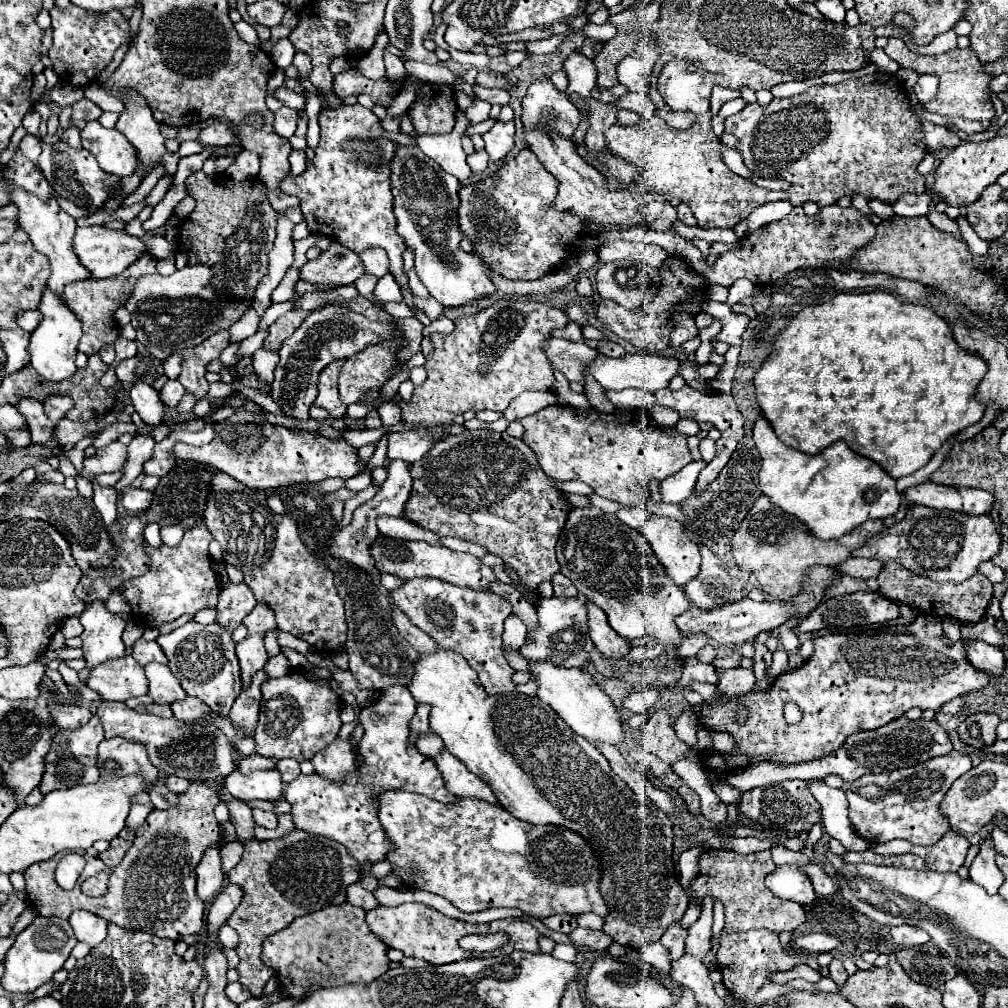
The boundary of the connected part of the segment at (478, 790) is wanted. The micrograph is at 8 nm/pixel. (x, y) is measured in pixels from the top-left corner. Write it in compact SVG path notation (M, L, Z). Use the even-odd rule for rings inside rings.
M443 750L433 760L437 768L441 770L445 786L451 794L459 798L477 798L477 800L485 800L491 804L499 804L491 788L483 780L479 780L475 774L471 774L465 768L465 764L461 764L461 760L457 760L453 754Z

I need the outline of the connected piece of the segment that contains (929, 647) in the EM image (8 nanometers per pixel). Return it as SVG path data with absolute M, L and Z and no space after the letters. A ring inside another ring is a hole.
M919 616L913 624L903 628L883 628L883 630L865 630L861 634L825 634L817 636L813 640L815 652L813 656L799 668L789 670L777 676L775 684L771 686L771 692L749 692L744 696L713 696L703 702L699 720L705 728L713 732L729 732L735 738L737 750L731 754L723 754L717 750L703 750L699 752L699 762L705 770L711 770L715 774L725 774L733 770L745 770L759 762L773 762L773 764L801 764L809 760L823 758L831 752L835 752L851 734L863 732L863 730L875 730L891 720L903 716L909 708L935 708L939 710L949 700L981 690L989 676L985 672L977 672L969 660L965 660L965 648L961 642L953 644L949 638L945 638L941 620L929 620L929 616ZM781 690L789 694L789 700L795 702L801 710L801 720L797 724L787 724L783 710L785 700L781 698ZM749 708L751 716L745 726L735 724L735 710Z

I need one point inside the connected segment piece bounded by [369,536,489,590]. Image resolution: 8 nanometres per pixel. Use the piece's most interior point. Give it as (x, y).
(404, 558)

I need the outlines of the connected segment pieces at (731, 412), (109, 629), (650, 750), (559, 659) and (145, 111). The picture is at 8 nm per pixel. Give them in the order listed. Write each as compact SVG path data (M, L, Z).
M687 386L687 388L683 388L683 390L679 390L679 392L673 392L673 390L665 388L665 390L657 392L655 398L657 398L657 404L675 408L681 418L693 418L693 420L697 420L697 422L711 422L711 424L721 432L721 438L717 440L717 454L715 454L715 458L701 470L699 480L697 480L697 486L695 486L697 492L705 490L707 484L711 484L711 482L717 478L717 472L721 472L721 468L729 462L729 456L735 452L735 446L737 446L737 442L739 442L741 436L743 436L743 418L741 418L741 414L739 414L737 406L735 406L733 396L731 396L731 394L701 394L701 392L697 392L697 390L693 390L693 388Z
M103 602L89 604L81 614L83 624L83 658L87 662L87 670L93 670L97 664L109 658L125 656L125 644L121 640L125 620L117 614L107 612Z
M657 710L651 714L641 730L641 750L647 754L659 756L667 764L675 764L681 760L691 748L681 742L671 726L671 716L665 710Z
M541 598L537 604L539 628L529 632L531 642L521 646L521 656L537 660L553 660L565 668L585 668L589 664L589 652L595 648L587 628L587 598Z
M125 88L121 94L123 94L125 110L119 114L119 120L117 120L115 128L117 128L117 130L119 130L119 132L121 132L121 134L123 134L123 136L135 146L137 154L141 156L141 162L143 162L147 168L153 170L155 166L163 164L163 166L165 166L163 176L169 176L169 178L173 180L173 176L175 176L175 172L177 172L179 159L183 156L201 152L204 150L203 146L198 140L186 141L180 145L177 152L169 152L169 150L165 148L165 142L171 140L171 138L177 138L179 128L177 128L177 126L163 126L163 124L159 124L159 122L153 118L153 112L149 110L147 100L145 100L137 90L133 90L133 88Z

